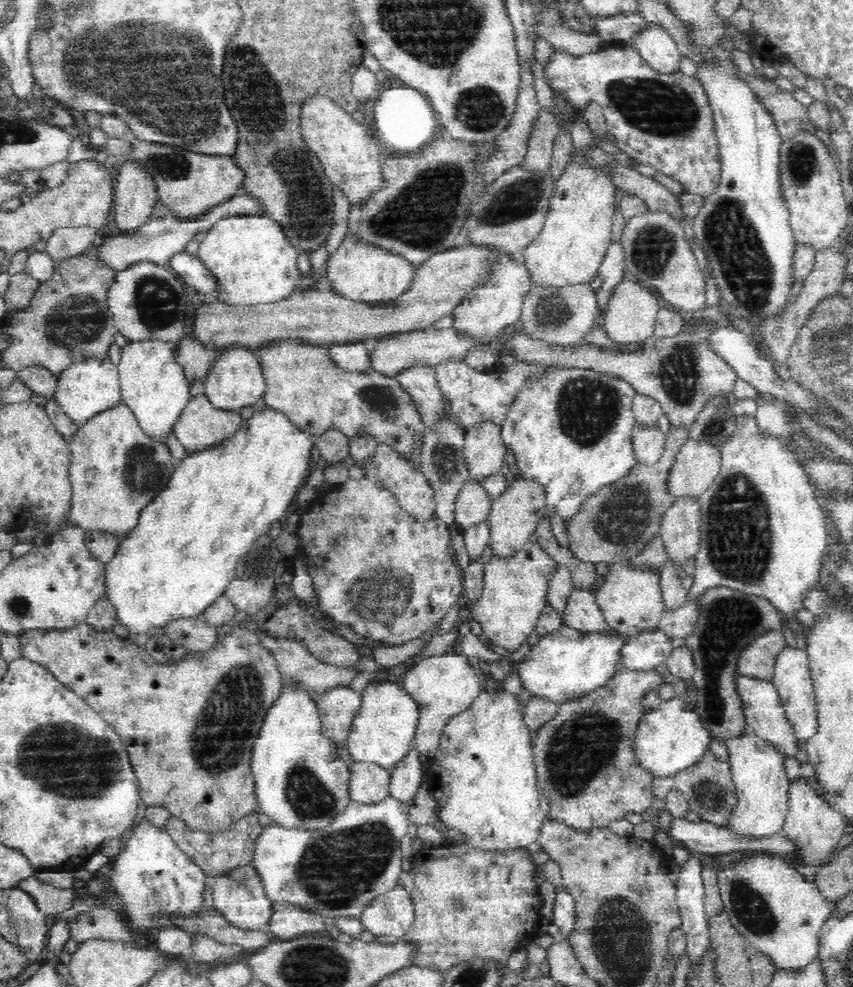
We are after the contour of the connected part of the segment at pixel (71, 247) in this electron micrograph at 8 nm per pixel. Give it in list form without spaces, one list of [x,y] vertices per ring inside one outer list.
[[[91,226],[66,227],[54,230],[45,242],[44,253],[54,262],[80,256],[95,243],[95,230]]]

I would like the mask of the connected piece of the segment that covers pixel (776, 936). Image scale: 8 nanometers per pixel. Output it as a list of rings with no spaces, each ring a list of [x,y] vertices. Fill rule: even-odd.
[[[765,855],[742,858],[738,862],[726,864],[717,869],[717,881],[723,910],[729,914],[732,926],[748,938],[758,950],[766,953],[776,963],[777,969],[793,969],[808,964],[818,952],[818,934],[825,918],[834,911],[831,902],[820,894],[812,876],[800,867],[790,864],[778,855]]]

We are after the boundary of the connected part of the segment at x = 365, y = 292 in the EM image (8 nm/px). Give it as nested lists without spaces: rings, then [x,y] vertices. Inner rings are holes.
[[[348,232],[327,260],[326,277],[336,294],[360,302],[392,302],[412,280],[415,268],[404,256],[359,239]]]

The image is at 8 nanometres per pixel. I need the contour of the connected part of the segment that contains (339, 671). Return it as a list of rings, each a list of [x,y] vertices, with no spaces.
[[[263,630],[256,631],[256,635],[260,638],[260,643],[262,643],[265,648],[268,648],[273,652],[280,673],[283,676],[284,684],[301,682],[301,684],[305,686],[306,691],[314,691],[319,694],[324,694],[333,687],[349,686],[352,680],[360,674],[360,668],[358,668],[358,666],[334,667],[316,661],[316,658],[313,658],[312,655],[308,653],[306,647],[296,640],[288,640],[287,638],[272,638],[265,634]]]

